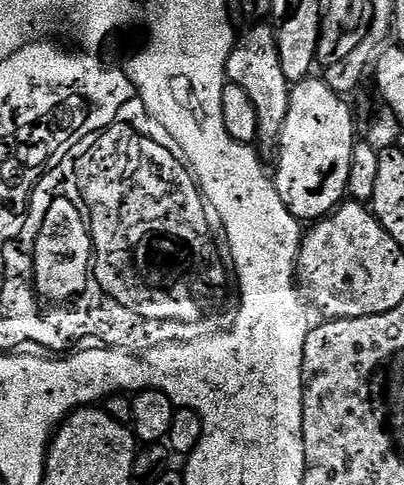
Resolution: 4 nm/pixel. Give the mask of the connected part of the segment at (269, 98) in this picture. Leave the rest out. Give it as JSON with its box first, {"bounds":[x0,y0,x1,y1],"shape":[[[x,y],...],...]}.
{"bounds":[227,25,293,146],"shape":[[[259,25],[251,29],[247,34],[240,36],[235,42],[227,60],[227,80],[237,87],[245,87],[249,99],[257,107],[259,119],[260,142],[274,146],[279,139],[279,133],[283,130],[285,117],[289,111],[289,99],[293,88],[292,82],[288,81],[281,63],[279,54],[279,38],[276,30],[267,25]]]}

